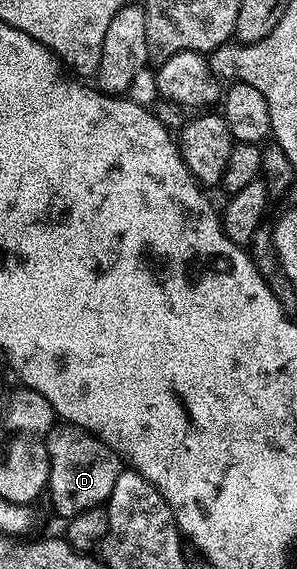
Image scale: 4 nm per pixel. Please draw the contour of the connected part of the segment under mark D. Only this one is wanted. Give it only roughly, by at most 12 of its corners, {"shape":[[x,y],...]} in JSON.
{"shape":[[80,426],[47,434],[46,493],[63,520],[103,506],[125,472]]}

